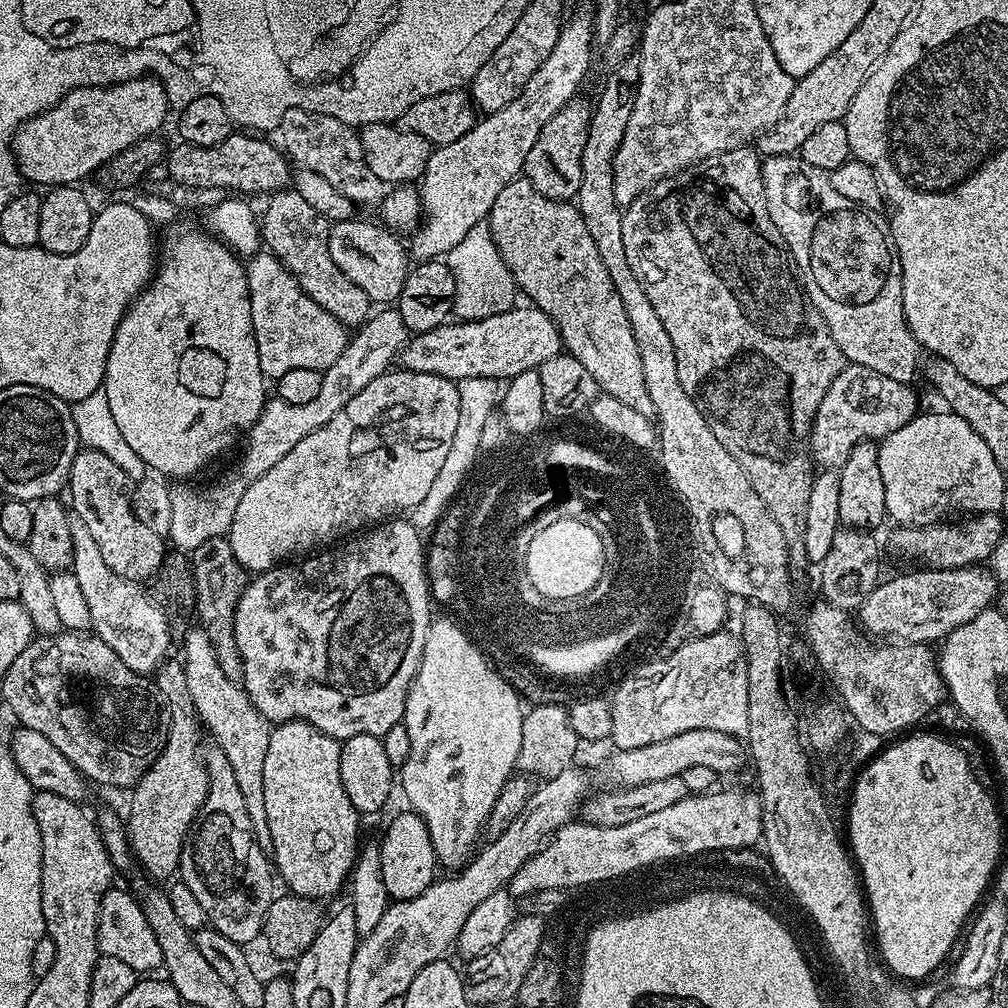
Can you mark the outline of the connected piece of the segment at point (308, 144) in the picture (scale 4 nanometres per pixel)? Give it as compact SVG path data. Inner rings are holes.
M291 108L286 110L282 118L278 135L281 140L279 143L293 165L298 164L301 169L308 169L326 178L353 205L376 206L384 199L386 185L380 181L378 174L370 170L370 166L366 166L360 134L353 125L338 122L338 118L330 118L328 114L311 112L305 108Z

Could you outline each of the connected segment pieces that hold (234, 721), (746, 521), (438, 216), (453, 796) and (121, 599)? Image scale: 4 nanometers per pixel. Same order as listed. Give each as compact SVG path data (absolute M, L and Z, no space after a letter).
M203 630L189 631L182 641L182 663L186 674L186 686L196 707L201 725L212 731L215 745L226 754L226 762L234 769L234 778L246 801L246 814L250 814L256 840L262 846L271 845L270 830L266 822L266 794L262 794L262 766L266 762L266 749L270 746L273 725L250 702L247 692L237 681L226 678L214 654L214 646Z
M631 56L615 65L612 73L604 80L604 89L600 97L594 101L594 111L589 118L589 134L581 156L581 186L574 200L586 222L586 230L590 230L590 238L594 238L594 246L598 246L598 254L602 262L606 262L606 270L610 270L610 282L614 282L614 290L618 290L618 298L622 298L622 306L626 306L626 318L630 318L630 330L634 330L634 342L638 342L638 354L642 354L642 362L638 371L646 374L646 388L650 390L650 402L658 425L658 449L660 448L659 466L665 467L671 476L672 485L681 488L681 492L693 495L689 507L699 514L699 526L702 534L698 540L702 542L702 560L707 571L712 574L715 584L724 589L729 597L741 596L753 605L768 608L771 612L783 614L792 608L792 576L788 563L788 547L786 538L782 538L782 529L770 514L770 510L758 498L754 486L748 481L748 475L738 466L735 458L729 455L726 446L714 438L714 430L706 422L702 410L688 397L682 382L678 382L676 355L670 342L670 334L666 334L666 326L662 326L662 318L654 311L654 306L646 298L642 290L642 282L634 278L634 270L630 270L630 262L626 262L626 249L622 246L621 205L614 198L614 154L618 154L618 146L622 146L622 137L626 135L626 126L630 122L630 114L634 110L634 98L640 81L640 57Z
M576 12L567 17L564 27L558 34L558 42L554 42L554 50L550 50L550 58L534 70L534 78L522 86L522 94L510 102L510 106L502 106L502 110L489 112L483 118L477 119L476 125L458 142L441 144L432 153L432 157L426 162L426 170L418 184L420 202L423 208L422 223L411 233L412 244L410 240L410 256L413 261L434 260L447 257L448 252L474 226L484 224L488 219L490 210L494 206L494 198L502 194L502 186L506 186L511 180L517 179L523 173L524 163L527 154L533 149L534 142L538 139L538 134L550 118L558 110L562 110L567 103L577 99L580 83L588 76L588 71L592 68L592 44L594 45L593 33L593 13Z
M433 619L428 633L426 634L426 646L422 650L420 665L416 671L416 676L412 680L412 685L406 698L404 707L403 724L406 726L406 734L410 734L410 758L398 769L398 788L404 791L404 796L408 799L407 807L413 812L417 812L426 822L426 830L430 830L430 842L434 846L437 865L441 869L460 870L472 859L477 851L478 843L476 839L481 839L484 831L484 823L488 821L490 810L494 810L494 802L498 802L500 791L504 788L505 782L517 771L519 762L519 752L522 750L522 724L525 709L522 707L521 696L512 695L507 682L497 673L487 656L473 644L472 639L457 631L451 624L441 623Z
M73 519L72 537L74 562L70 571L78 578L78 586L82 586L82 594L90 606L91 631L106 642L106 646L110 646L110 650L114 650L114 654L130 666L130 670L141 674L155 673L169 655L170 637L166 618L158 606L152 604L147 591L139 583L114 574L114 570L106 566L90 530L86 530L80 520Z

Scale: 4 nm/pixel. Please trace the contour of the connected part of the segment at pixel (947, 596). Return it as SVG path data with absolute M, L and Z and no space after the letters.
M922 566L918 572L881 579L858 609L858 624L869 637L884 642L926 644L943 641L970 618L978 618L997 599L998 581L984 566L934 568Z

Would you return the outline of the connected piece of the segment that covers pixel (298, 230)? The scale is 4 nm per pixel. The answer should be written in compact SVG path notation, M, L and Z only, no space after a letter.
M295 190L273 192L267 197L267 200L268 205L264 208L264 216L262 212L263 247L276 255L295 274L296 281L302 286L304 293L310 298L314 298L314 302L318 302L318 306L322 306L322 310L334 314L334 318L338 318L338 322L342 322L349 330L359 328L370 315L370 301L366 290L354 286L354 282L350 282L350 278L346 278L346 274L342 274L342 270L338 270L338 266L334 266L334 258L330 258L328 249L330 221L321 212L314 210L313 206L310 206Z

